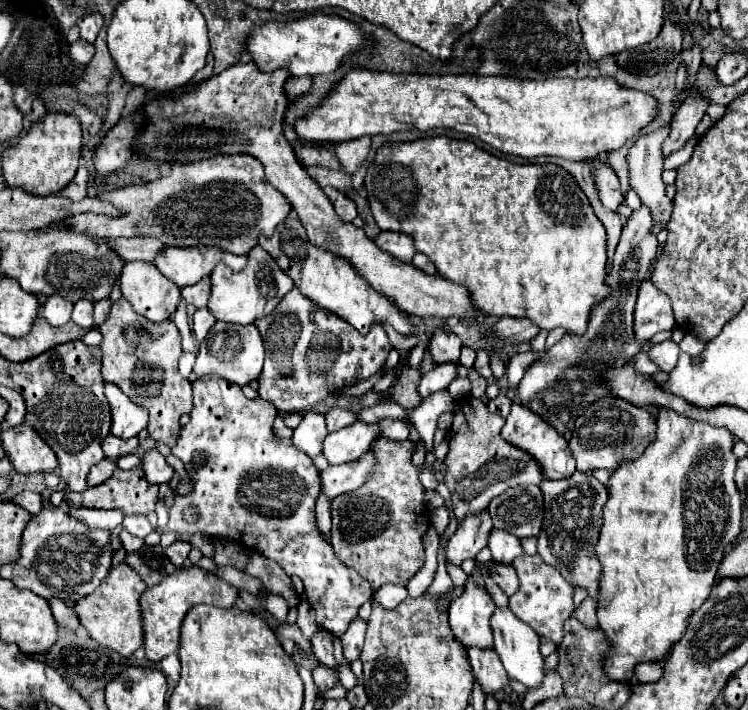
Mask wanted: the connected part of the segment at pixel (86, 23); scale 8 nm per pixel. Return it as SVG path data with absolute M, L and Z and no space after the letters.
M89 14L89 16L83 16L81 22L79 22L81 38L87 40L87 42L95 42L97 32L101 30L101 26L103 26L103 16L101 16L101 14Z

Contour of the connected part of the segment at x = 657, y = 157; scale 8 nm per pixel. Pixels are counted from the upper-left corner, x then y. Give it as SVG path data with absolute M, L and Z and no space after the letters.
M665 124L663 128L659 128L657 132L653 134L647 134L647 136L641 136L637 138L637 142L629 148L629 154L627 154L627 164L629 164L629 178L631 178L631 186L629 192L625 194L625 206L637 210L643 204L647 204L653 212L653 220L655 222L667 222L669 216L671 216L671 210L673 210L673 204L671 200L667 198L665 194L665 184L661 180L661 172L663 172L663 160L661 160L661 144L663 140L669 136L669 130L671 130L671 124Z

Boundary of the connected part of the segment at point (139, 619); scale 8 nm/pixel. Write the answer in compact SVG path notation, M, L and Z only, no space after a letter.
M121 562L119 566L111 568L109 576L101 582L101 586L93 594L81 598L75 604L75 612L97 644L117 650L123 656L131 656L137 648L143 646L143 616L139 598L145 590L147 584L141 580L141 576L137 576L133 568Z

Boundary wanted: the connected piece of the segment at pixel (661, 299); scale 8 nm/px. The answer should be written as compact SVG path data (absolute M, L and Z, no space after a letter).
M643 280L639 286L639 298L635 304L635 336L637 340L651 340L657 332L673 330L673 308L665 292L657 290L651 280Z

